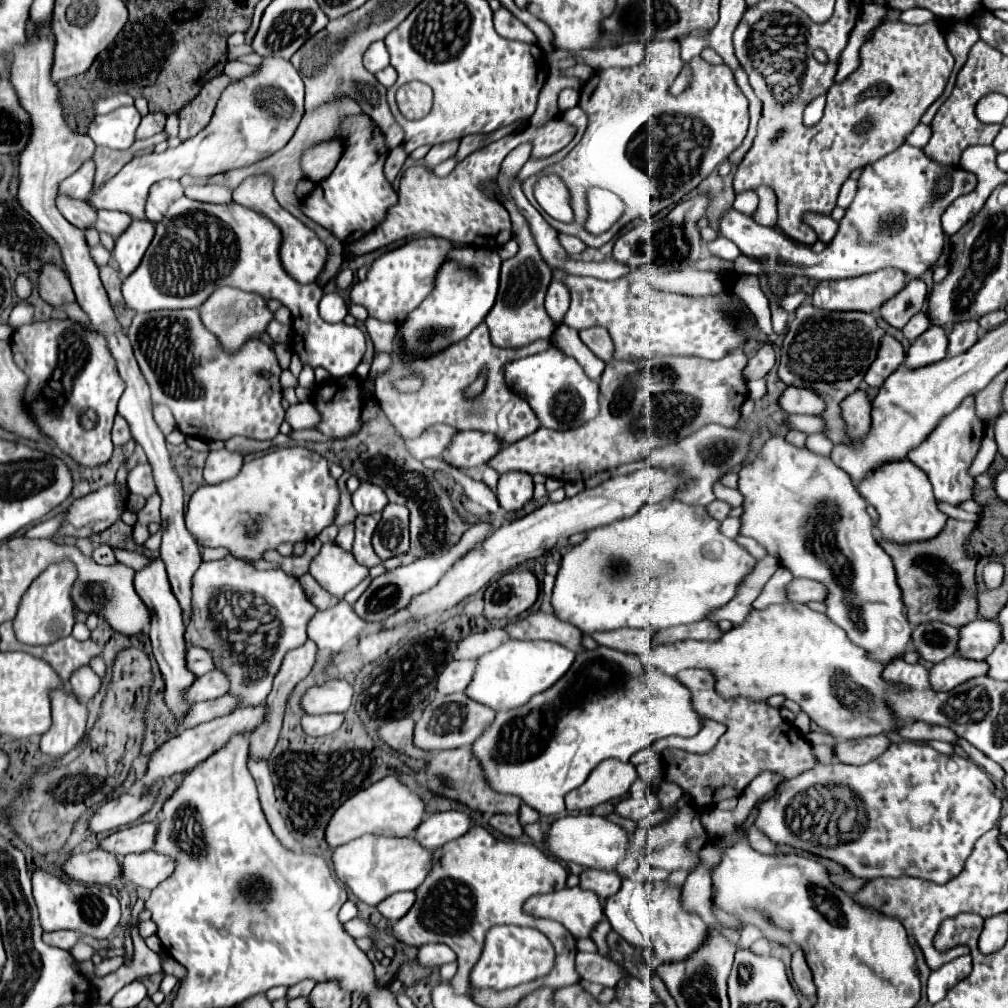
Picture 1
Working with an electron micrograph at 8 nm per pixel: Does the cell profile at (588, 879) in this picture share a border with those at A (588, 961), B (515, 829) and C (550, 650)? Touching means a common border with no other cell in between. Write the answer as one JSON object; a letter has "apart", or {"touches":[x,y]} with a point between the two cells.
{"A":"apart","B":"apart","C":"apart"}

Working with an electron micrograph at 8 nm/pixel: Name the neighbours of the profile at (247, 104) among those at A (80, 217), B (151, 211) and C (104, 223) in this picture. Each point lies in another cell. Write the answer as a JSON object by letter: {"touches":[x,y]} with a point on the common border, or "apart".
{"A":{"touches":[78,199]},"B":{"touches":[150,190]},"C":{"touches":[117,210]}}

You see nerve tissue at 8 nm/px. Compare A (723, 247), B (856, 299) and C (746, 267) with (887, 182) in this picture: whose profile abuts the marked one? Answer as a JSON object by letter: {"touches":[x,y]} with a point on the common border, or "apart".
{"A":{"touches":[732,241]},"B":{"touches":[867,273]},"C":{"touches":[754,258]}}

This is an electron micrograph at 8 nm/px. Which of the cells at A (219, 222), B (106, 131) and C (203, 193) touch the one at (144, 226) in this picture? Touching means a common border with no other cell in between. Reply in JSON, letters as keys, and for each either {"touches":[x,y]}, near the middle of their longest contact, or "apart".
{"A":{"touches":[144,253]},"B":"apart","C":"apart"}

